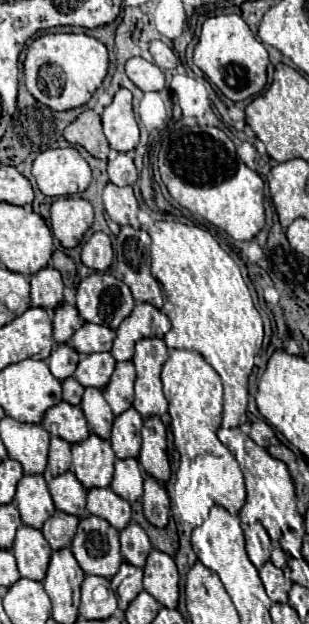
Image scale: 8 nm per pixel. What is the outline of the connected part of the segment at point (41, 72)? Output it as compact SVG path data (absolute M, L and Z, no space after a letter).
M46 33L32 41L24 61L28 91L54 111L66 111L84 105L102 85L106 73L108 49L102 41L86 33Z

